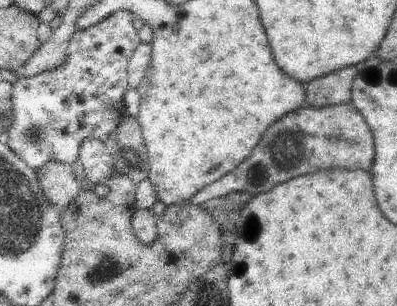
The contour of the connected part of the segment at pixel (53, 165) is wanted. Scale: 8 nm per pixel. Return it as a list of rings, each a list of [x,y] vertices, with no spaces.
[[[51,161],[45,163],[36,175],[38,183],[53,206],[65,208],[77,195],[84,191],[86,184],[76,180],[70,164]]]

